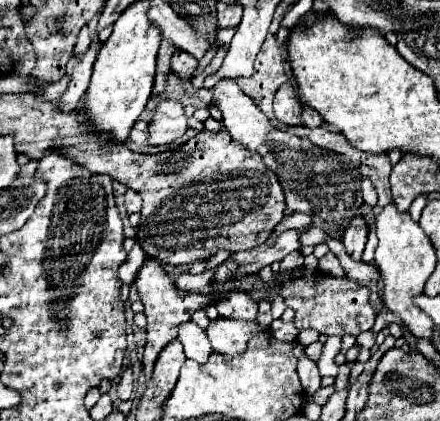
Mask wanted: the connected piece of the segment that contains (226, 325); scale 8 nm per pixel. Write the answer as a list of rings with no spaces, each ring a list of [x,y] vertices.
[[[217,319],[211,321],[207,335],[213,345],[215,353],[221,355],[241,355],[243,349],[247,349],[249,337],[267,331],[267,327],[261,327],[257,321],[237,321],[237,319]]]

